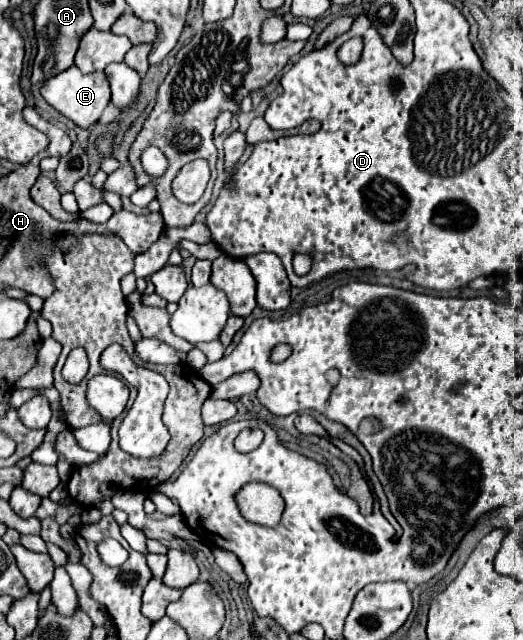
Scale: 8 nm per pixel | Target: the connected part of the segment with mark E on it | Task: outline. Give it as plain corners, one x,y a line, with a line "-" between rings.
76,66
60,72
58,76
50,78
48,82
44,82
42,86
42,96
44,100
54,106
58,112
62,112
66,118
70,118
72,122
76,122
80,128
90,128
92,124
98,122
102,110
108,106
110,102
110,86
106,80
104,72
92,72
92,74
82,74

